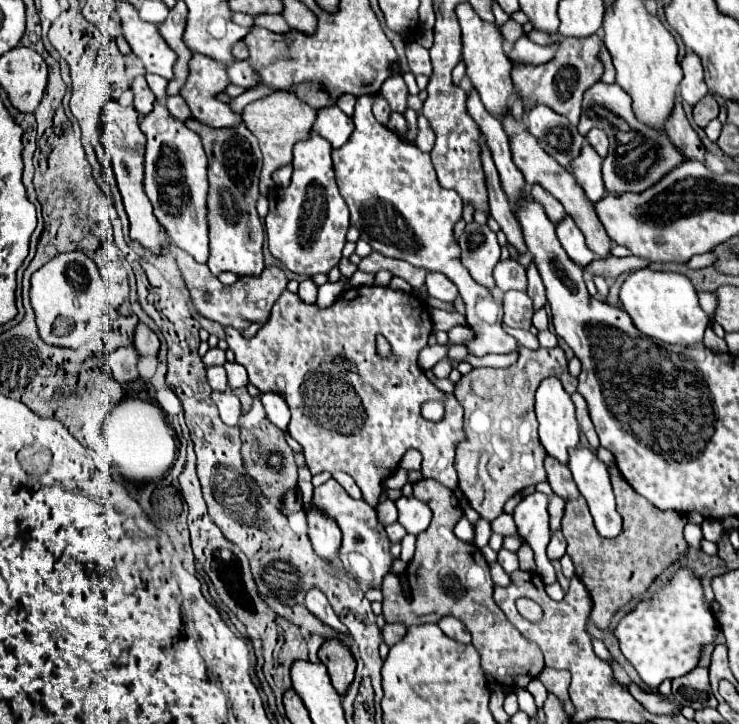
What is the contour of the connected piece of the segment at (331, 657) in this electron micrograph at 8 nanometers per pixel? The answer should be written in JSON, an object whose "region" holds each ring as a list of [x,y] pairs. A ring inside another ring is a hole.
{"region":[[[324,641],[318,655],[320,655],[320,661],[328,669],[332,687],[338,691],[338,695],[344,697],[354,679],[354,669],[356,669],[356,661],[352,653],[348,651],[346,645],[338,641]]]}

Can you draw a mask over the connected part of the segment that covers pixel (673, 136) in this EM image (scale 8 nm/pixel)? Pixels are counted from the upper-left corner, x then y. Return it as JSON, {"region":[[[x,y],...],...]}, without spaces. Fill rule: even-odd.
{"region":[[[680,99],[676,101],[672,119],[670,119],[668,127],[666,127],[666,135],[668,135],[668,139],[674,143],[674,147],[684,155],[684,159],[704,161],[706,147],[702,145],[698,133],[690,127],[690,123],[688,123],[688,119],[686,119],[686,115],[684,115],[684,109],[682,109]]]}

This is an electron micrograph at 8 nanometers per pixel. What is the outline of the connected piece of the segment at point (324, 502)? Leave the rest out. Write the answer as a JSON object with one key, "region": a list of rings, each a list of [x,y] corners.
{"region":[[[330,479],[324,485],[314,489],[312,503],[330,519],[334,519],[342,531],[342,547],[340,547],[340,561],[344,567],[352,573],[352,577],[362,587],[380,587],[382,577],[390,571],[392,565],[392,553],[390,553],[390,539],[386,537],[384,525],[376,519],[374,507],[370,507],[366,501],[352,499],[346,489],[336,481]]]}

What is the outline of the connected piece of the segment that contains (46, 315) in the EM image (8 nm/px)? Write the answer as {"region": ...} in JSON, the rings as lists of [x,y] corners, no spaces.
{"region":[[[84,251],[58,253],[54,259],[50,259],[46,265],[42,265],[32,275],[32,289],[30,289],[30,301],[32,301],[32,307],[36,313],[36,325],[38,325],[40,337],[48,345],[68,347],[68,349],[78,349],[80,345],[94,339],[96,331],[102,331],[102,327],[106,325],[106,307],[100,297],[102,285],[104,285],[104,281],[102,281],[98,265]]]}

